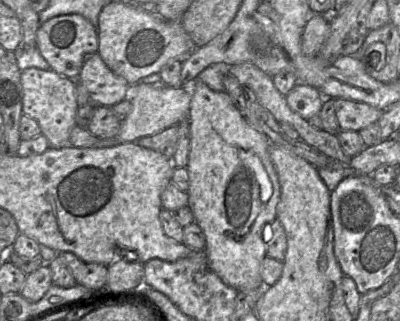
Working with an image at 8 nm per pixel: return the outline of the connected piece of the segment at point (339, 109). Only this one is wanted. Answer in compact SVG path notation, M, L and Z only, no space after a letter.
M335 99L335 112L339 130L360 131L373 123L377 123L382 110L367 103L348 99Z

